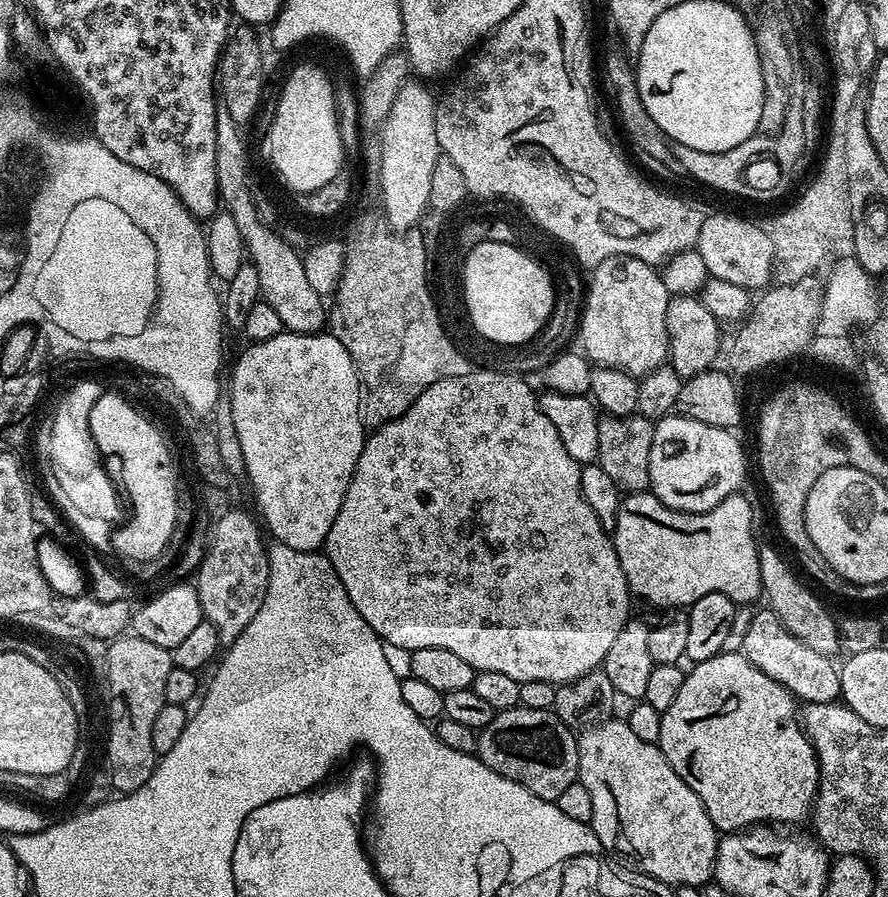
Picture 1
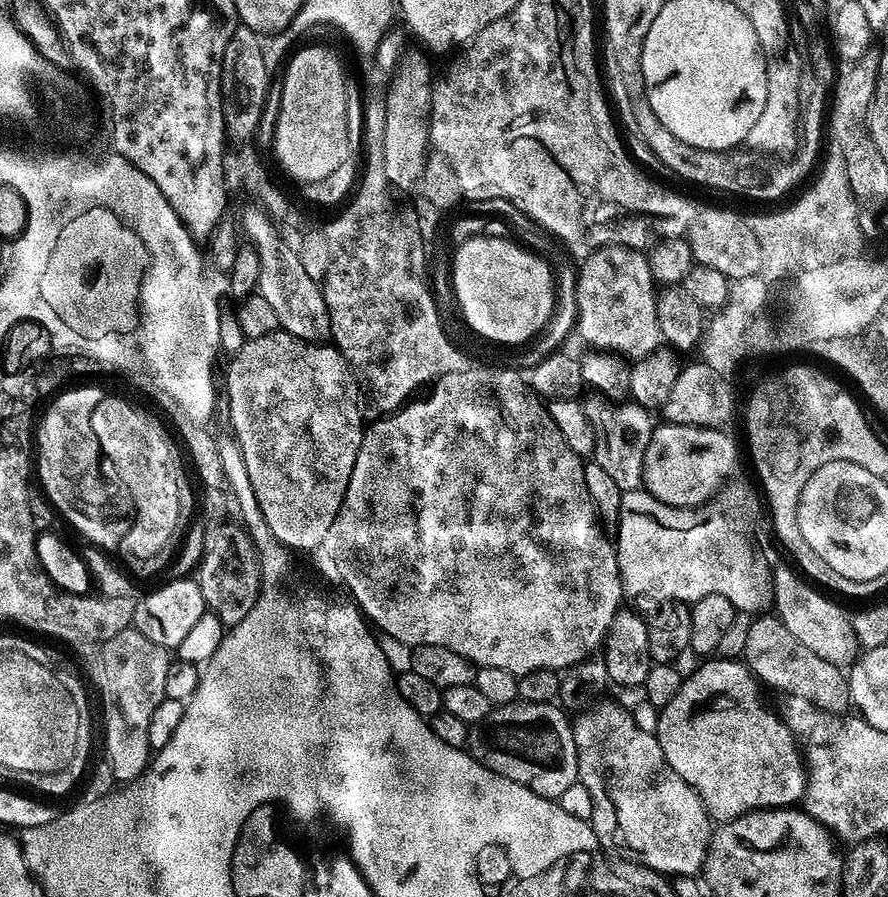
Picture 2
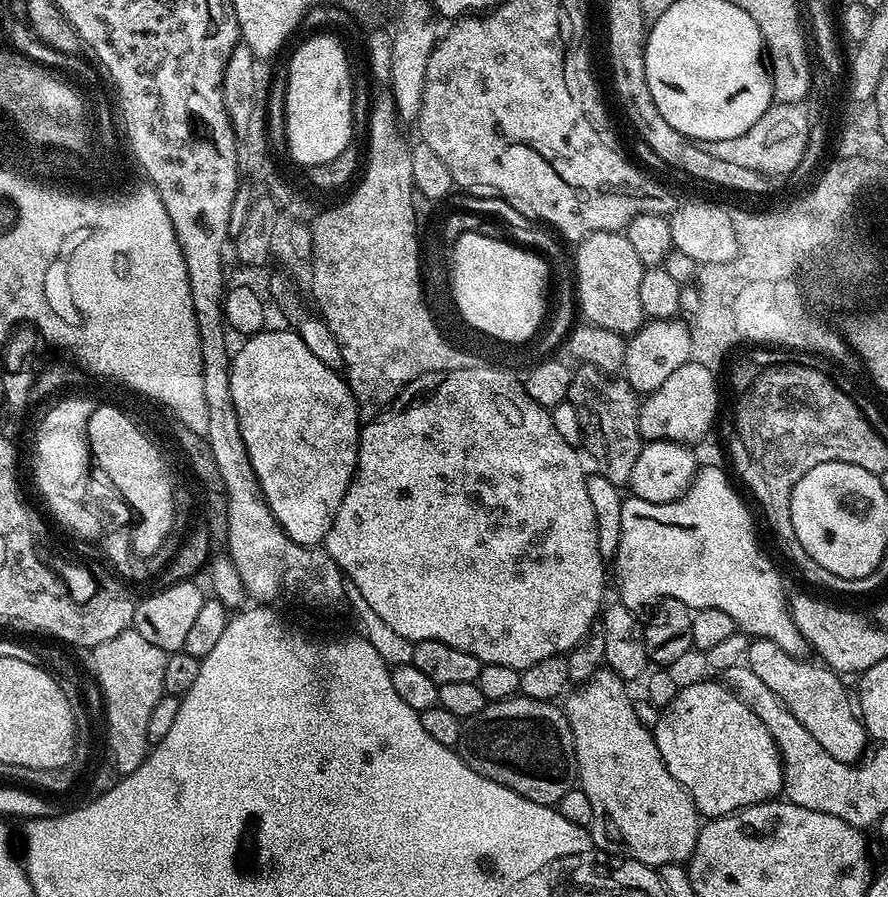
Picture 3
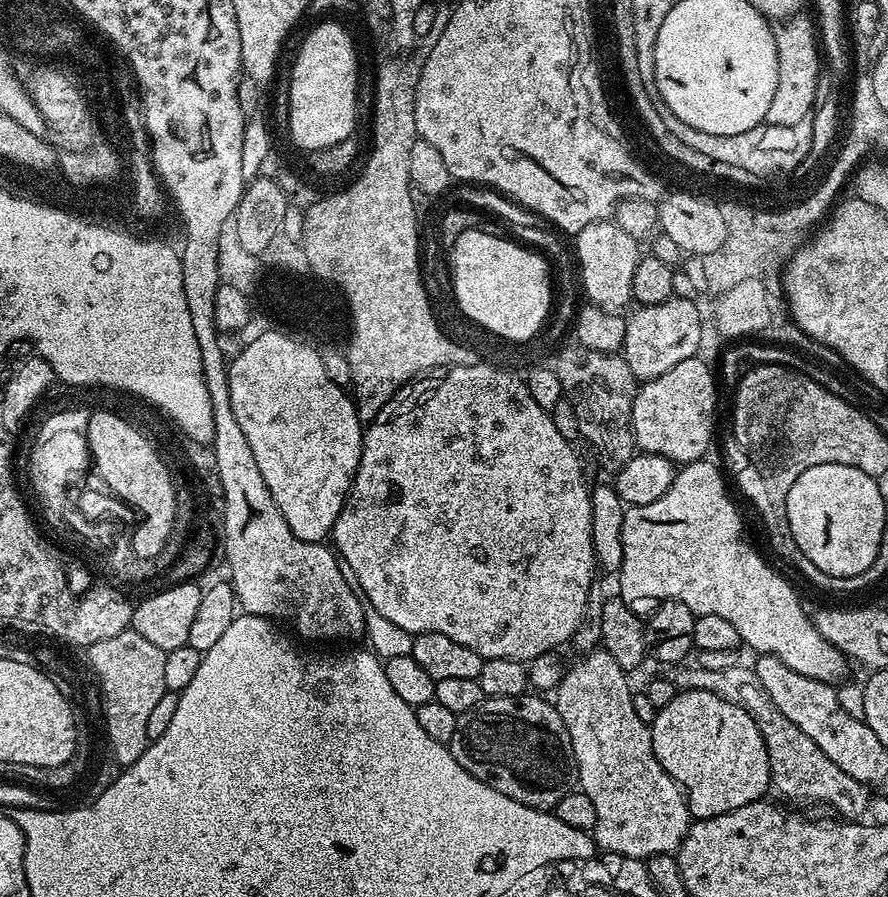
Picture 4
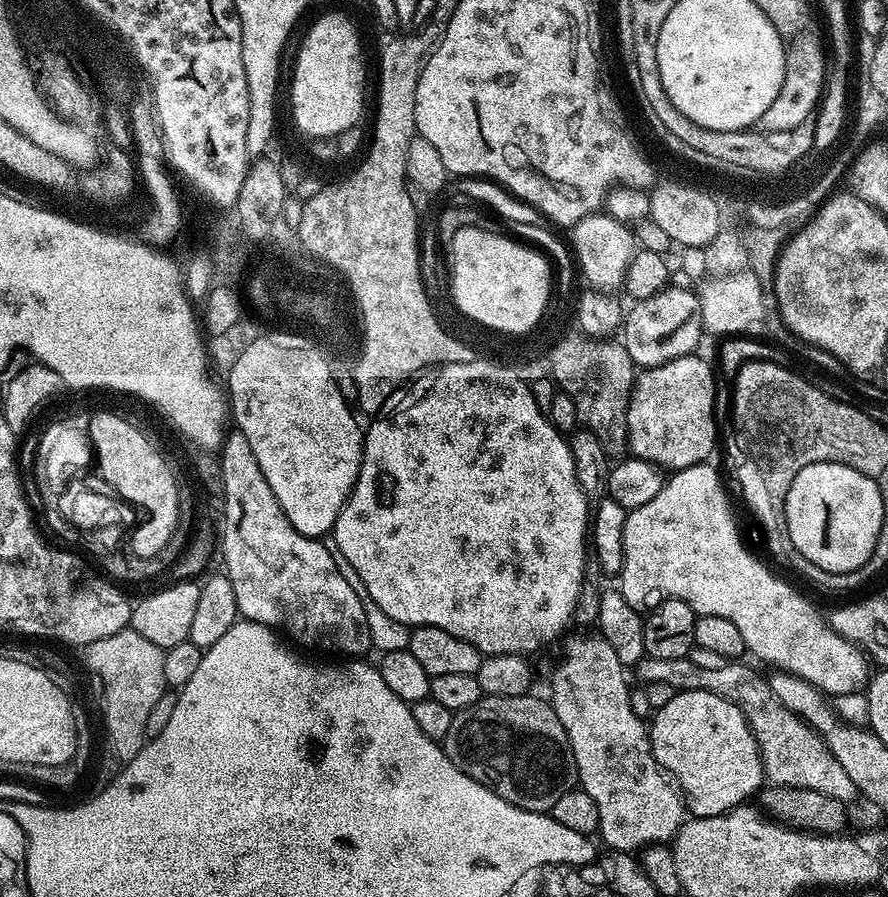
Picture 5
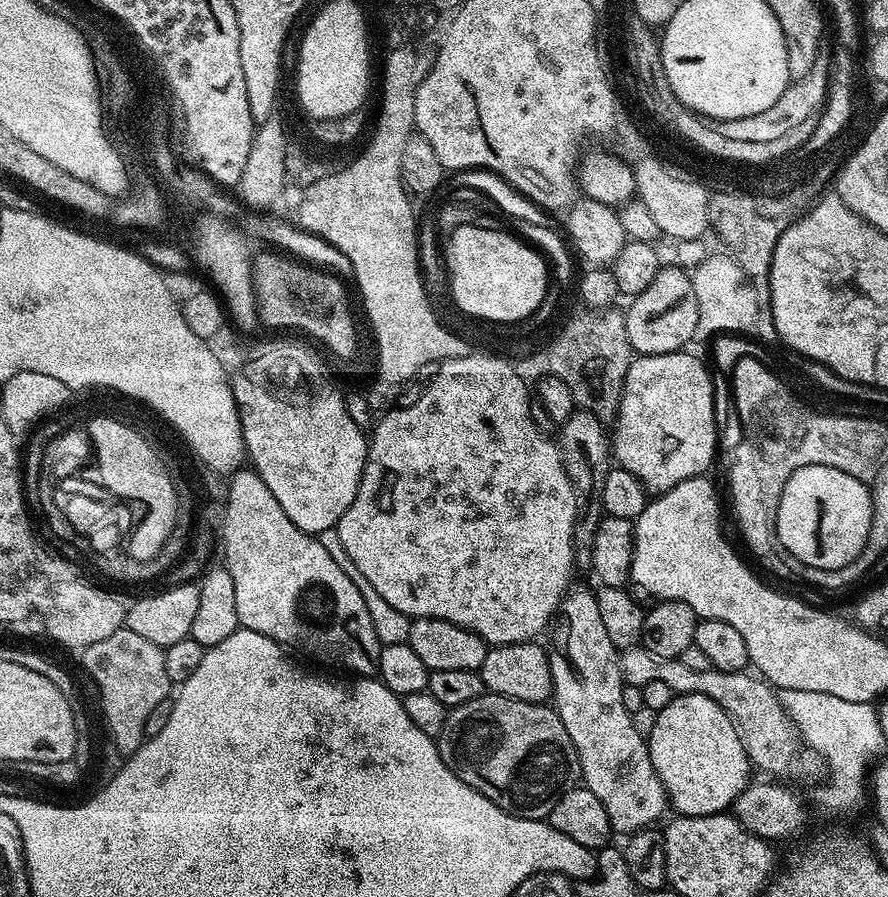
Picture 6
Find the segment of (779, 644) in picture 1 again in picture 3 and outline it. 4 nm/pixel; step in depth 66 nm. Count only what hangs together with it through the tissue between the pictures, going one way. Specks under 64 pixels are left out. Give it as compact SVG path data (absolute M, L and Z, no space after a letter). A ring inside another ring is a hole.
M761 638L753 639L748 651L748 668L754 670L754 674L758 674L758 678L762 678L770 690L774 690L790 714L794 714L794 718L798 718L798 722L810 730L818 746L838 758L838 762L857 763L865 755L864 747L870 744L868 729L854 707L853 697L852 700L848 697L840 681L843 679L823 663L815 663L811 664L808 658L792 656L774 642Z

